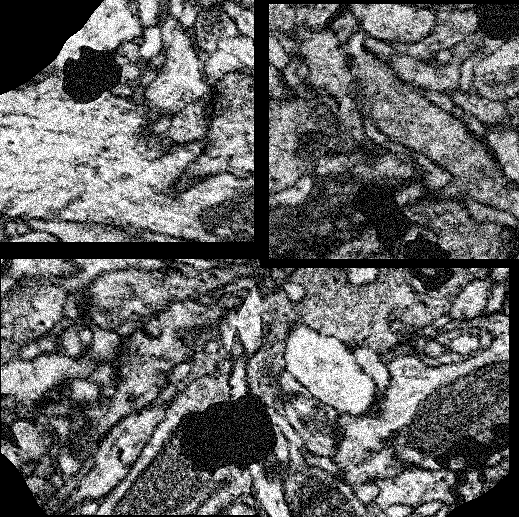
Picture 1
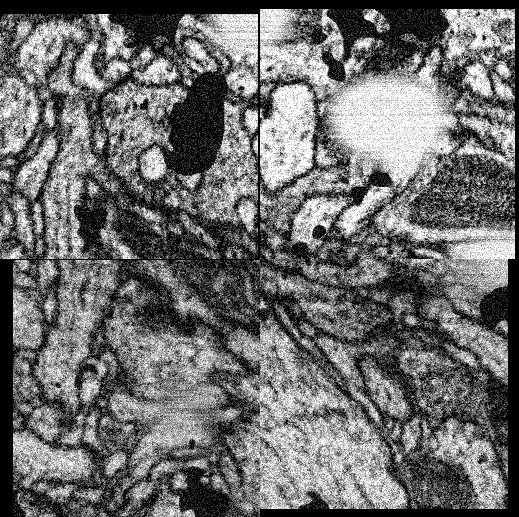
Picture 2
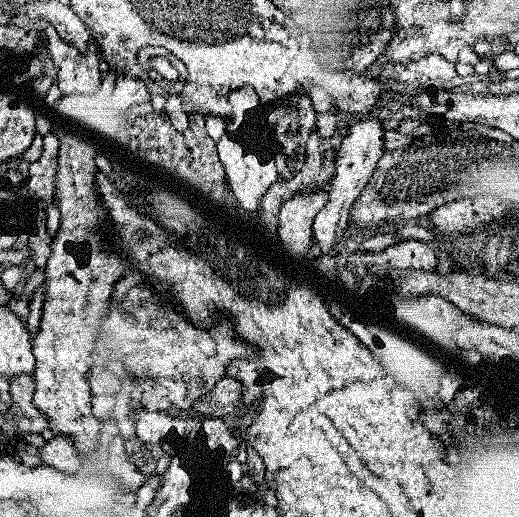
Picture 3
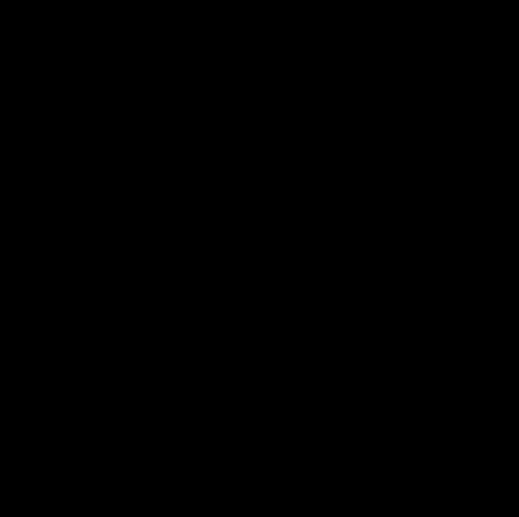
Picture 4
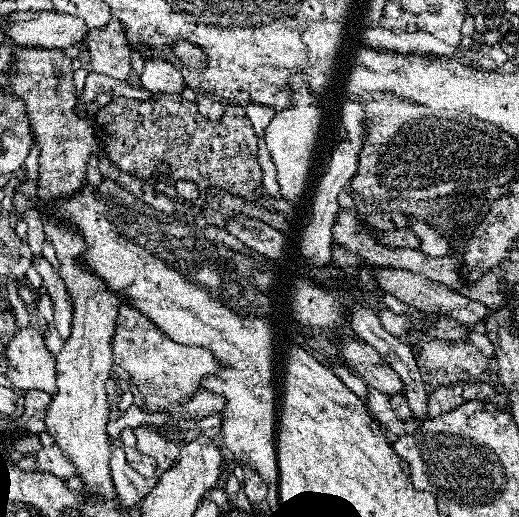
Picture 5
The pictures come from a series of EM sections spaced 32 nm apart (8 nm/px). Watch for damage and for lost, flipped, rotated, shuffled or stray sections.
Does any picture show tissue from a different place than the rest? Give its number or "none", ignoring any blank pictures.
none

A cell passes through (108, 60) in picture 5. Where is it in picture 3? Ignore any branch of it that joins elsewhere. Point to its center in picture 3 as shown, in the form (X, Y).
(75, 74)

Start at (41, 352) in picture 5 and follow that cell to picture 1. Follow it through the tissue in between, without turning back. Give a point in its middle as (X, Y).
(397, 23)

